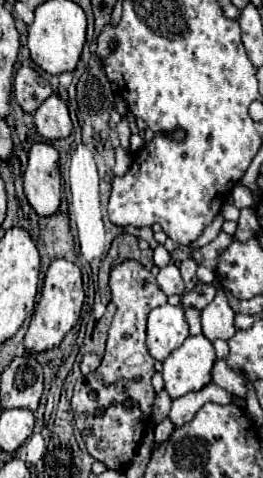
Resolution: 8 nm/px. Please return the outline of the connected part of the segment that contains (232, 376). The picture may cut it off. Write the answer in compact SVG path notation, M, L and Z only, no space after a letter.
M217 360L215 362L215 372L211 372L211 378L215 384L219 384L221 388L229 390L231 394L235 394L237 398L245 398L247 396L247 386L245 380L241 380L239 374L231 372L225 364L225 360Z

